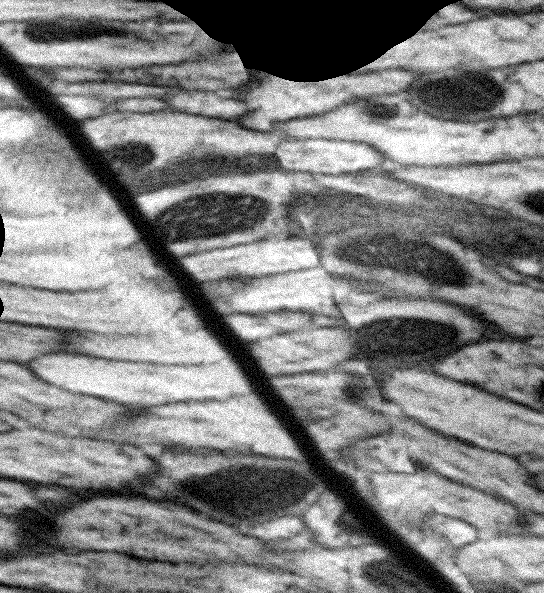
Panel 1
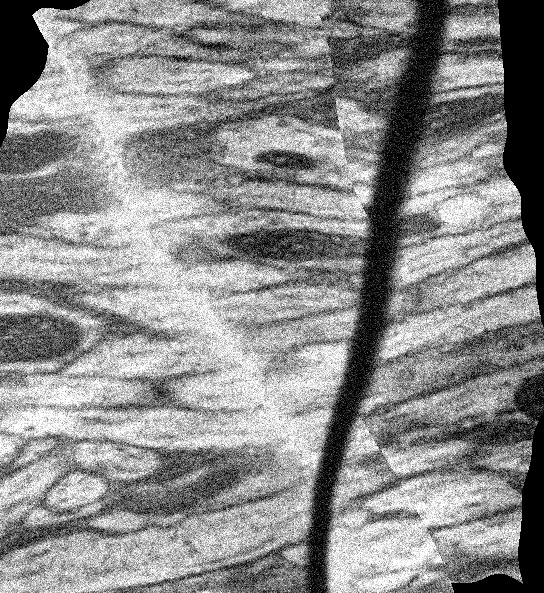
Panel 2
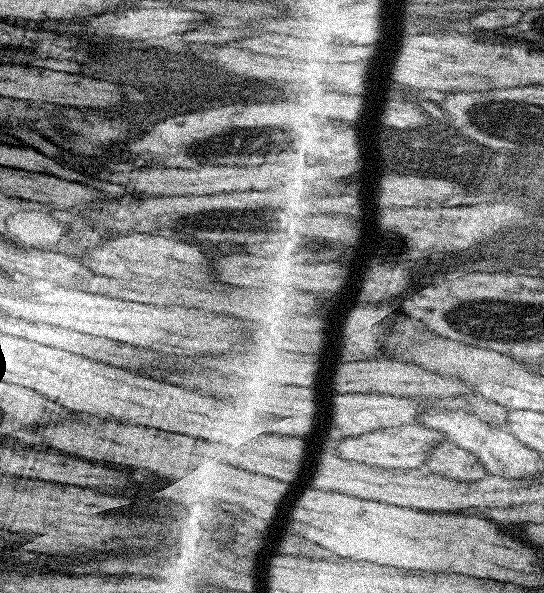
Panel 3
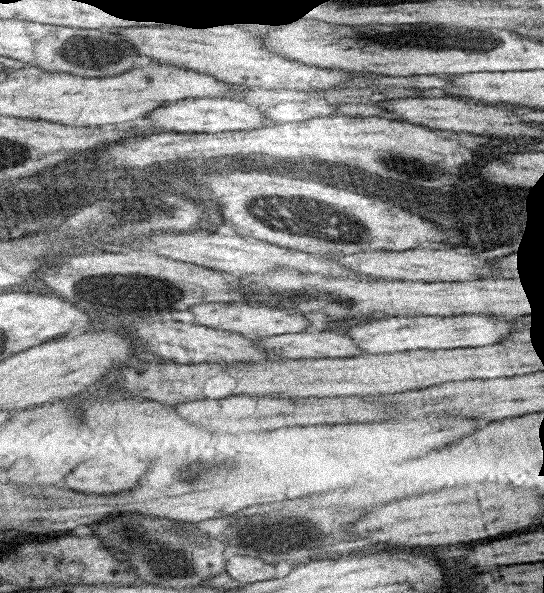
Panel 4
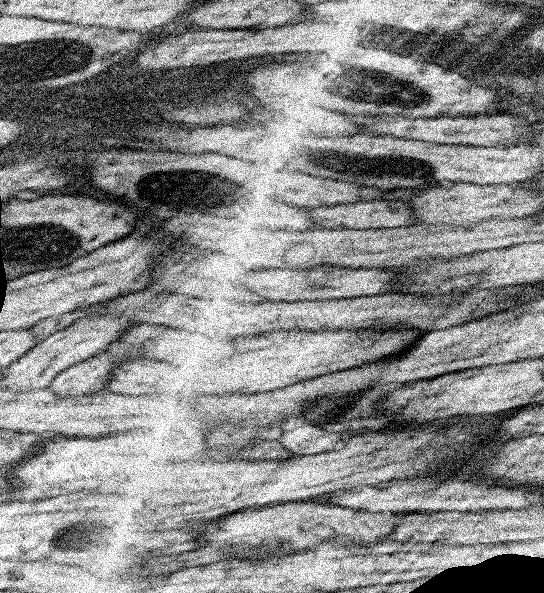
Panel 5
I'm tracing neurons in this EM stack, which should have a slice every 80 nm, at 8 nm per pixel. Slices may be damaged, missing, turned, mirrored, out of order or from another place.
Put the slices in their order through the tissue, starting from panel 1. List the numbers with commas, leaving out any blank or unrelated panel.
1, 4, 5, 3, 2

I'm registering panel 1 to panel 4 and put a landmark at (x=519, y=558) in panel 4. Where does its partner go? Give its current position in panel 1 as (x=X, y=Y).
(x=12, y=502)

